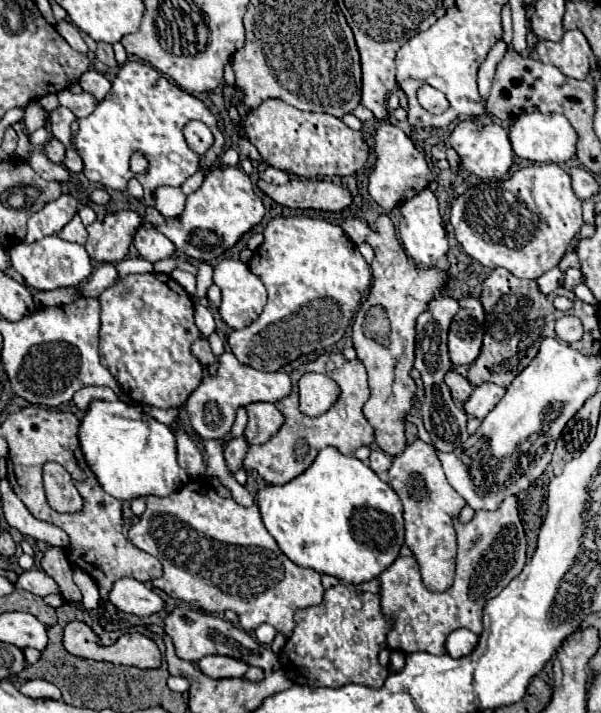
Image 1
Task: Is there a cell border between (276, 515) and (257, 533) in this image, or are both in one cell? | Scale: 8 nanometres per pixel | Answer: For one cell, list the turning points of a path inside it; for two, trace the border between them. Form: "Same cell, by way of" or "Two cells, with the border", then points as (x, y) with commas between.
Two cells, with the border (255, 504), (257, 504), (257, 508), (260, 510), (261, 520), (263, 520), (270, 535), (276, 540), (282, 553), (292, 563), (302, 567)

